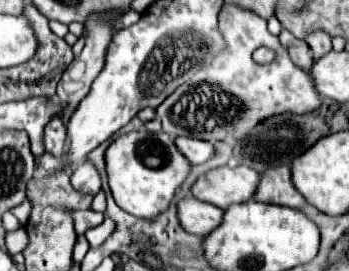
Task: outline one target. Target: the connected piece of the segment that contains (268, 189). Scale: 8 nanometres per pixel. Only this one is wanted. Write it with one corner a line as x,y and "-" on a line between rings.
272,167
262,173
260,191
256,191
256,201
272,203
272,205
286,205
294,209
306,207
306,199
294,187
292,173
288,167

